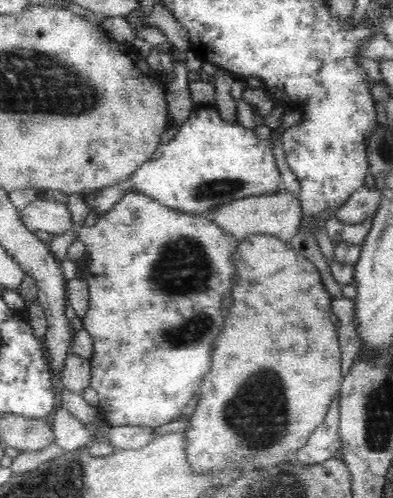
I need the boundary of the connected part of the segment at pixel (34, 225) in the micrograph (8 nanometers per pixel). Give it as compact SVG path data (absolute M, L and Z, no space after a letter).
M44 193L36 198L28 207L20 210L20 217L26 227L32 231L47 231L63 235L74 227L71 212L62 201L47 198Z

